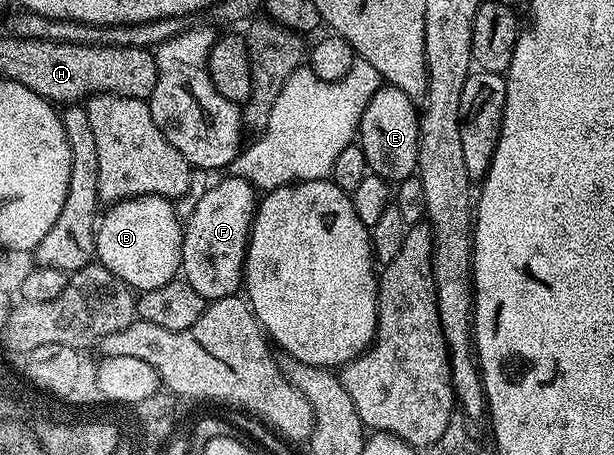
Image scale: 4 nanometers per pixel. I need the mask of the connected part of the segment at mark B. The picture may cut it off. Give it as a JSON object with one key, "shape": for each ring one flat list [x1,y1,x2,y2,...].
{"shape":[[138,197,109,208,112,210,105,217,103,214,96,226,95,260,105,265,115,277,127,283,129,289,140,293,154,291,154,287,162,287,177,280,182,269,184,227,182,217,176,214,172,205,175,204,167,197]]}

